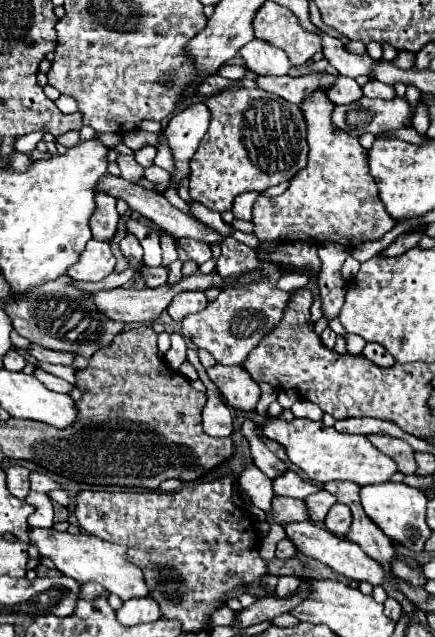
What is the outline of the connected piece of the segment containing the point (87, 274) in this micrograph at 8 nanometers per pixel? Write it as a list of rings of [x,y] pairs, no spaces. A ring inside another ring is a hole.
[[[90,240],[78,262],[68,270],[68,276],[84,282],[100,282],[114,272],[114,264],[116,258],[110,250],[110,244]]]

